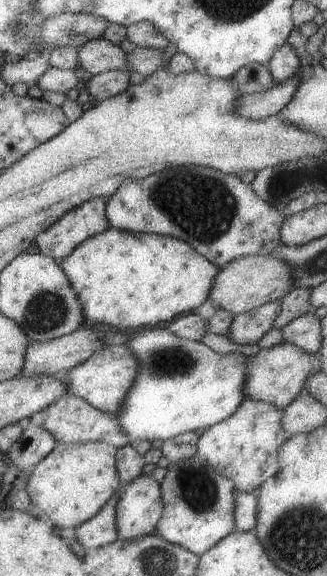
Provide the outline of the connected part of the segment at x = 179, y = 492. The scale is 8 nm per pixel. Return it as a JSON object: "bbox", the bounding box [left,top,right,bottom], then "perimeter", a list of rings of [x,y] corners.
{"bbox":[157,455,237,555],"perimeter":[[[199,455],[170,464],[167,475],[160,486],[164,510],[158,523],[157,534],[163,539],[181,545],[181,547],[197,555],[203,555],[220,539],[235,530],[233,510],[234,495],[237,489],[235,489],[233,482],[230,482],[230,479],[222,476],[212,466],[206,465],[206,461],[201,459]]]}

